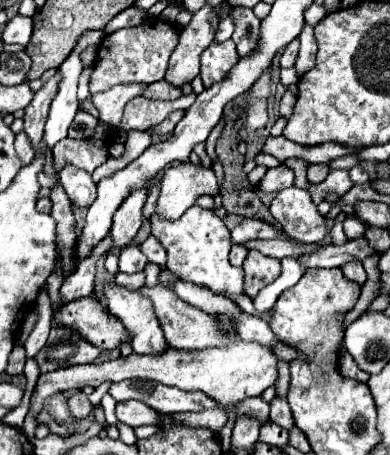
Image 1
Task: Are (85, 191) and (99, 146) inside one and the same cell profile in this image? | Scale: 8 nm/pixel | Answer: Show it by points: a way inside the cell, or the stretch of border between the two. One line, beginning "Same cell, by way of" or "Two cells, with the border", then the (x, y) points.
Two cells, with the border (58, 174), (65, 167), (67, 167), (67, 165), (72, 165), (73, 167), (79, 168), (81, 171), (89, 172), (92, 175)

